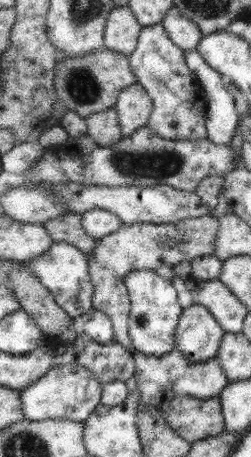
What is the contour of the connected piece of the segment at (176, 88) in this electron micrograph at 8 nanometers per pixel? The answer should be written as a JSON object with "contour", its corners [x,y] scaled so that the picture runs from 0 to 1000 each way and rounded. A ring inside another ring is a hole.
{"contour":[[[645,50],[566,57],[546,103],[510,127],[546,182],[570,188],[606,221],[606,249],[582,276],[633,300],[689,309],[769,309],[825,300],[825,221],[809,217],[793,179],[745,147],[733,109],[673,85]]]}

